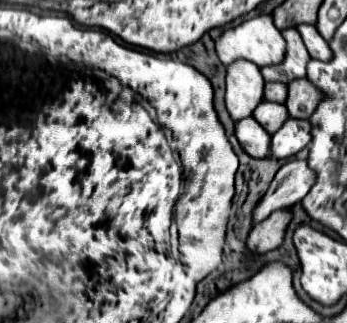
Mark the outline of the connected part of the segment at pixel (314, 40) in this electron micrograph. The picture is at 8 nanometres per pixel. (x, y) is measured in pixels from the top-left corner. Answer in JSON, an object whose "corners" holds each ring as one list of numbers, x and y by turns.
{"corners":[[299,25,297,31,299,31,299,35,313,59,321,59,321,61,331,59,331,49,329,49,327,41,317,33,315,25]]}

